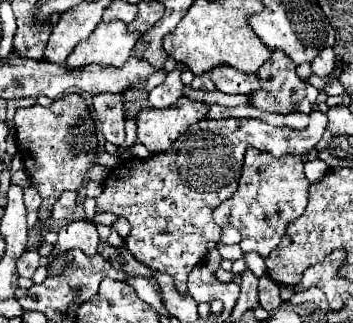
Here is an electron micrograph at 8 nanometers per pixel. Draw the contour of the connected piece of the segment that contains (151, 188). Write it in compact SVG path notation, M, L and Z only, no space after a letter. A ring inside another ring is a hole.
M315 110L309 116L309 126L305 130L293 130L293 128L277 128L269 126L261 120L253 118L221 118L221 120L201 120L183 132L167 152L153 154L149 158L131 158L123 162L119 168L111 170L107 174L107 180L103 184L103 192L97 196L97 212L113 212L117 216L127 218L131 224L131 234L125 240L125 246L129 252L145 266L167 272L173 280L175 286L181 294L187 292L187 276L189 272L203 260L207 252L207 242L219 240L221 228L213 222L213 208L217 208L221 202L231 198L237 190L239 182L239 172L243 166L243 154L245 150L257 148L261 152L269 152L271 156L283 156L283 154L293 154L293 156L305 156L319 138L323 136L327 126L327 116Z

